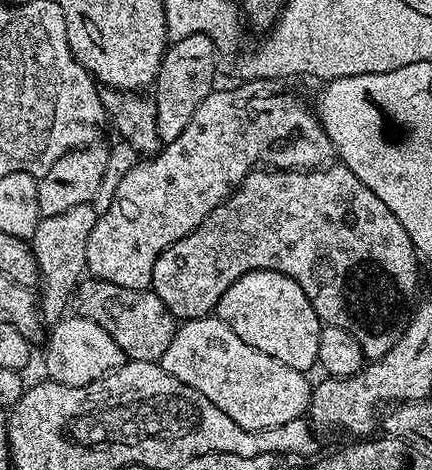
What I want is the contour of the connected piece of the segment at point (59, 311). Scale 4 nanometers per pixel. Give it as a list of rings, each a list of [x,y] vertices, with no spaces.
[[[93,204],[68,207],[68,211],[60,211],[60,215],[43,217],[39,221],[32,238],[32,248],[42,289],[40,317],[43,322],[61,321],[67,312],[74,289],[87,272],[88,235],[92,235],[92,227],[96,227],[97,222],[98,212],[94,210]]]

